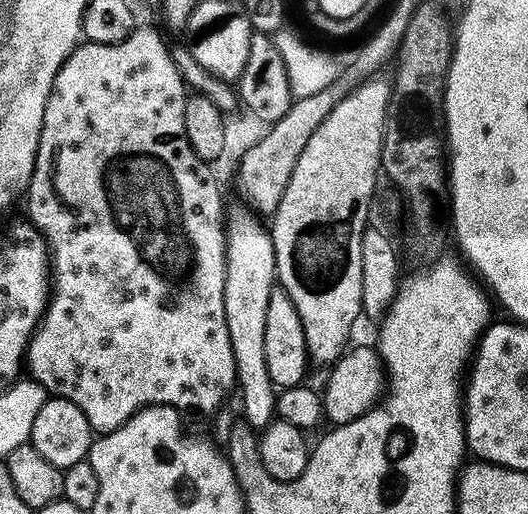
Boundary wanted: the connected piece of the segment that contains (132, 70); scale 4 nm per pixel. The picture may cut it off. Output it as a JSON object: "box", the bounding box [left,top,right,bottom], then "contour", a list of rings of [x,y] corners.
{"box":[23,25,237,435],"contour":[[[138,25],[126,38],[115,44],[99,44],[88,40],[82,41],[67,56],[67,60],[59,68],[55,76],[55,84],[51,84],[51,96],[47,96],[47,108],[43,112],[43,132],[39,136],[39,148],[35,156],[35,168],[29,181],[27,199],[29,198],[28,221],[36,226],[37,230],[45,238],[45,244],[49,247],[49,260],[51,263],[51,289],[49,301],[45,308],[45,315],[41,323],[37,325],[37,331],[29,339],[29,348],[25,351],[23,359],[27,367],[28,377],[39,383],[50,395],[71,400],[71,404],[79,404],[83,416],[87,416],[87,424],[98,435],[111,432],[123,425],[129,417],[144,406],[174,406],[179,411],[198,410],[201,414],[209,414],[217,410],[225,402],[229,389],[234,389],[237,373],[235,372],[235,356],[231,352],[231,336],[227,336],[227,312],[223,308],[223,284],[225,283],[225,215],[227,202],[221,199],[221,186],[217,178],[208,170],[206,163],[200,160],[195,151],[189,146],[187,132],[184,131],[184,104],[187,97],[187,87],[181,79],[181,73],[177,67],[177,59],[171,53],[165,38],[153,26]]]}

